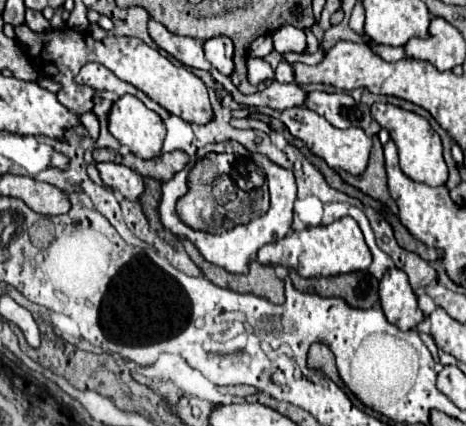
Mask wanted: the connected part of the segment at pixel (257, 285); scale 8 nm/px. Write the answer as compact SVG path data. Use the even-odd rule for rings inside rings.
M179 238L183 248L187 250L189 258L199 266L199 270L209 278L213 284L231 288L235 292L249 292L263 296L275 304L283 302L283 282L275 276L273 266L263 266L259 262L253 262L247 274L229 274L227 270L221 270L221 266L213 266L211 262L205 262L201 254L197 254L197 248L191 242L185 242L185 238Z

